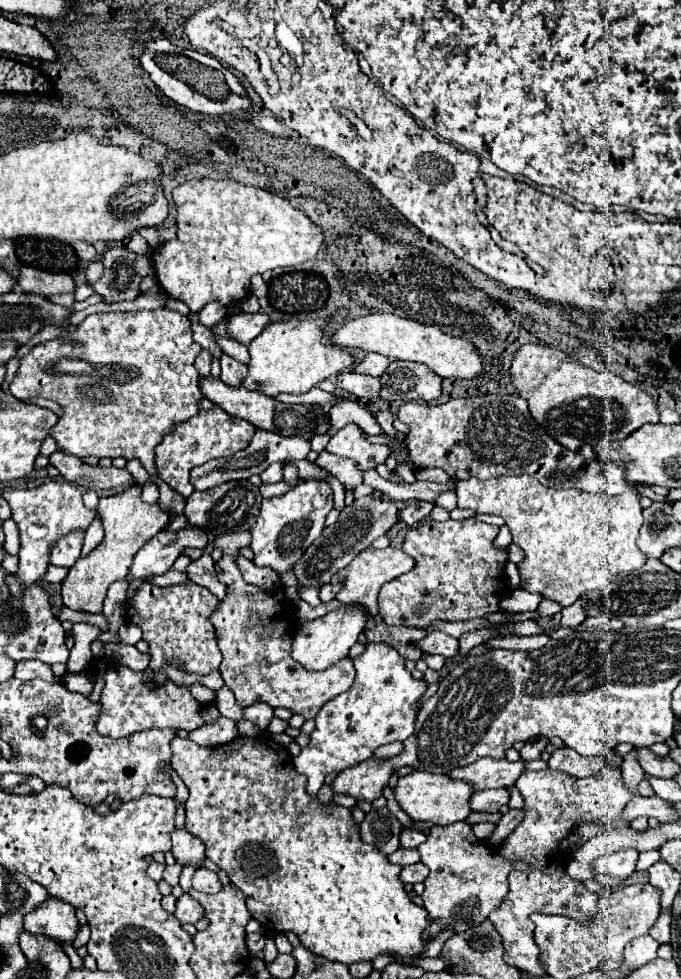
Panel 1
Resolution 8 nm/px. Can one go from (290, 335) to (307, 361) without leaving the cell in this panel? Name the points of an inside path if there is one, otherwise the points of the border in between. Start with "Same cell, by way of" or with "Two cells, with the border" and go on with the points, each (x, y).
Same cell, by way of (304, 348)

